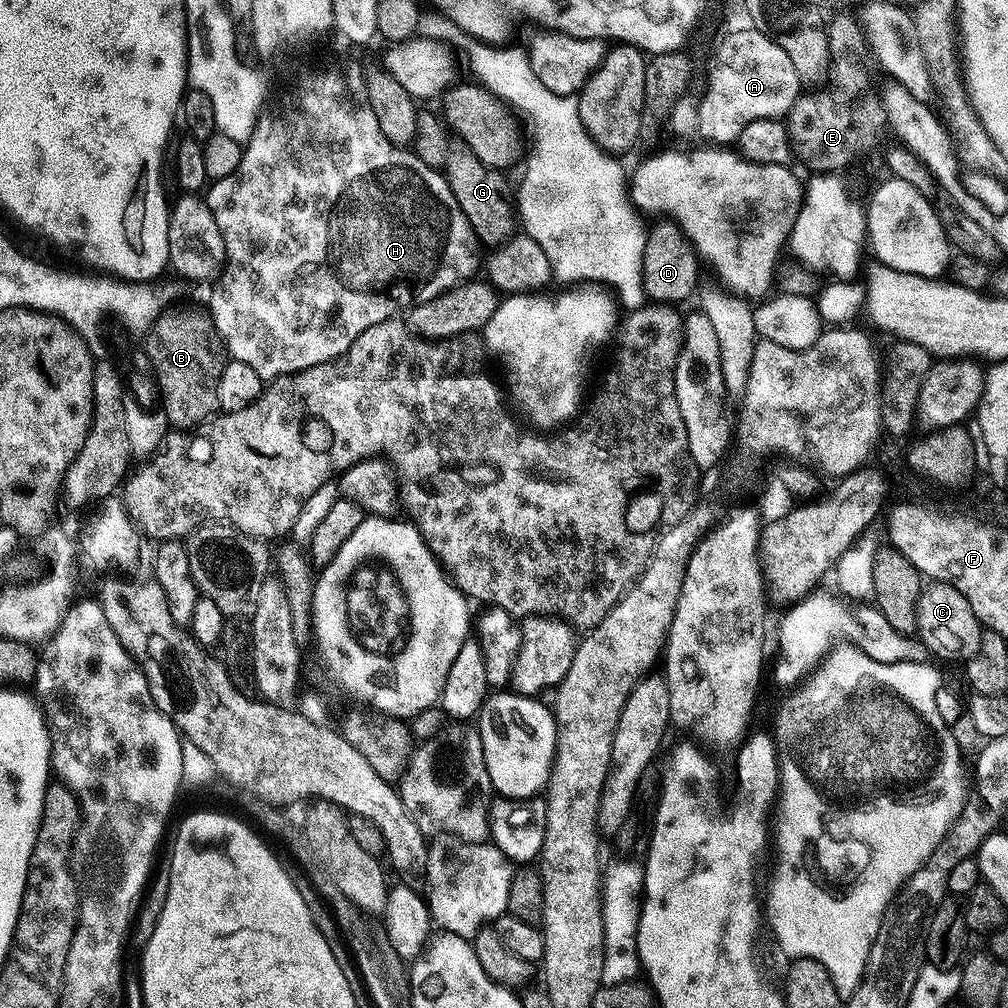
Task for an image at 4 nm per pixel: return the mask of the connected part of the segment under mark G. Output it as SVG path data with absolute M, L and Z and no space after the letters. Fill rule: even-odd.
M456 138L451 141L442 171L467 221L485 232L484 240L488 246L499 246L513 235L514 192L508 189L508 180L504 177L507 175L501 169L488 168L478 158L478 154L474 154L474 150Z

